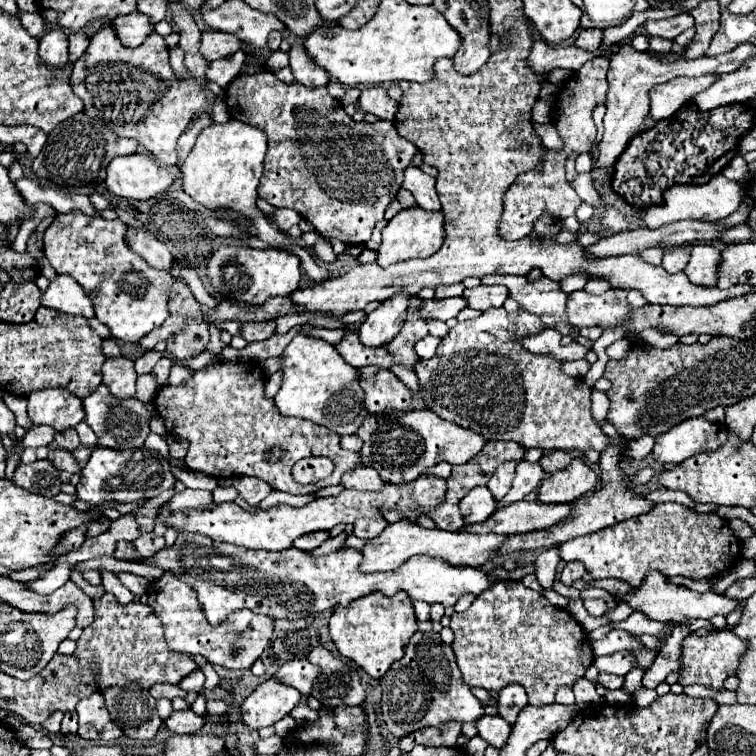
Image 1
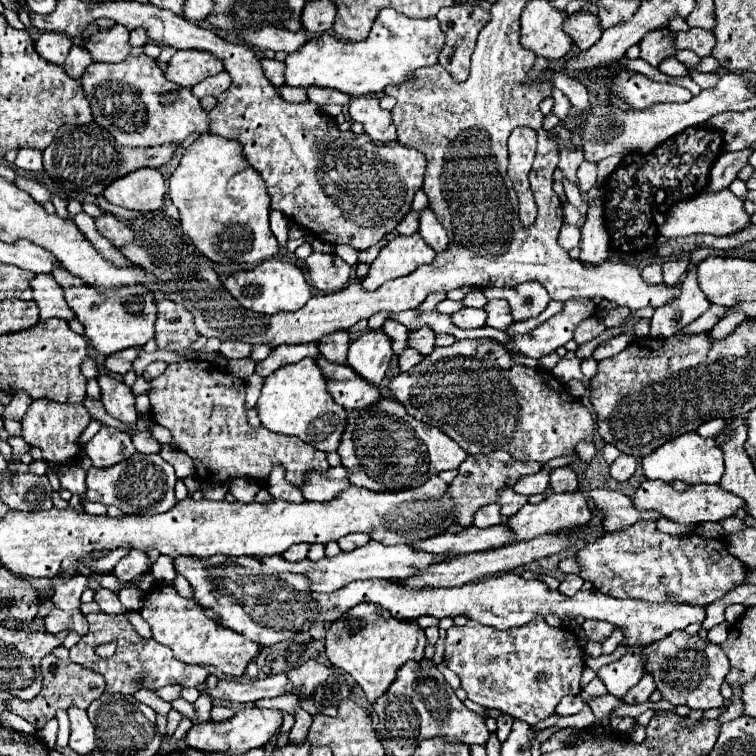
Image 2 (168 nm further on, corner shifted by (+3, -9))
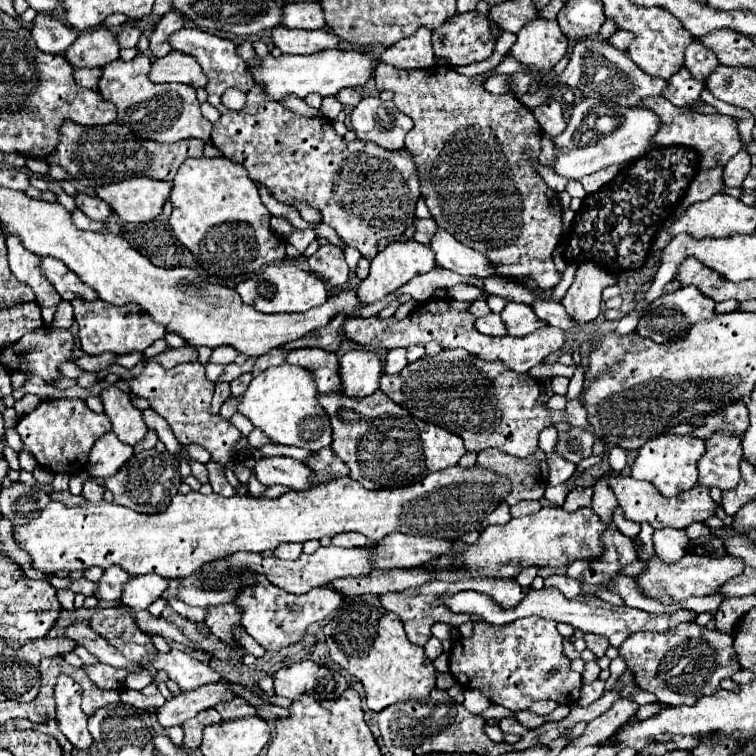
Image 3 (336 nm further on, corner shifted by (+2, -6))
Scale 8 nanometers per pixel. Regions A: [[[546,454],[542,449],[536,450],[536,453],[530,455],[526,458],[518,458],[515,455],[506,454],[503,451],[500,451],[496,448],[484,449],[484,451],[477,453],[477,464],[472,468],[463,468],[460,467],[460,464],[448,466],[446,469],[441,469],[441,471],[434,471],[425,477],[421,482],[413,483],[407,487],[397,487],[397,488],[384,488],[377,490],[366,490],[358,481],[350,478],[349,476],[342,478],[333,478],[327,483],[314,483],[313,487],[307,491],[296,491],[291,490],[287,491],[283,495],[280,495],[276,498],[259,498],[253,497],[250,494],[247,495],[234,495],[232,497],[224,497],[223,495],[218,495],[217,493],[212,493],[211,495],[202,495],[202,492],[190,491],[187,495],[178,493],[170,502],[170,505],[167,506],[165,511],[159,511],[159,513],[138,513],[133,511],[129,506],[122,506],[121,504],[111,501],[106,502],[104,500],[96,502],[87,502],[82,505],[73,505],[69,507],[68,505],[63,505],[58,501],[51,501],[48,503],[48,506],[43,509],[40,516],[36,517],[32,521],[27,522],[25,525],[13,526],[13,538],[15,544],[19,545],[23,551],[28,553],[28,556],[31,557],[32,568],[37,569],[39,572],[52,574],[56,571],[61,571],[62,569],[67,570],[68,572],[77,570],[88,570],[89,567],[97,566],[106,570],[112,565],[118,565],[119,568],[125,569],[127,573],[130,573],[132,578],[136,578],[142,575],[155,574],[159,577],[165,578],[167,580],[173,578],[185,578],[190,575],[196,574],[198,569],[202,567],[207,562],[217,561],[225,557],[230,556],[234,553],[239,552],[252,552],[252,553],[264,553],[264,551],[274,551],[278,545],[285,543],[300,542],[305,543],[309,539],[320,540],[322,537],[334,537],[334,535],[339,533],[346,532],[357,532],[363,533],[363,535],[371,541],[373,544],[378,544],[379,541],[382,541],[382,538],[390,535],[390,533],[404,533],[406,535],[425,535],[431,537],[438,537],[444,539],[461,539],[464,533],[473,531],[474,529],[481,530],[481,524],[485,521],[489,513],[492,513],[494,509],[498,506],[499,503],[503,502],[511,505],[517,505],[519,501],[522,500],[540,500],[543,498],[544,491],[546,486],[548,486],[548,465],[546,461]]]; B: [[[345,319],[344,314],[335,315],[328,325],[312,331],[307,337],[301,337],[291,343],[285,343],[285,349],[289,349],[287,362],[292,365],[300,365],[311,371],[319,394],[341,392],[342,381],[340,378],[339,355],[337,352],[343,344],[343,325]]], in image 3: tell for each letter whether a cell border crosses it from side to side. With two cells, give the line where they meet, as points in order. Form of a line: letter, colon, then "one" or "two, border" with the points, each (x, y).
A: two, border (477, 464), (489, 468), (508, 481), (510, 489), (502, 497), (503, 501)
B: two, border (289, 350), (301, 347), (320, 347), (336, 352)

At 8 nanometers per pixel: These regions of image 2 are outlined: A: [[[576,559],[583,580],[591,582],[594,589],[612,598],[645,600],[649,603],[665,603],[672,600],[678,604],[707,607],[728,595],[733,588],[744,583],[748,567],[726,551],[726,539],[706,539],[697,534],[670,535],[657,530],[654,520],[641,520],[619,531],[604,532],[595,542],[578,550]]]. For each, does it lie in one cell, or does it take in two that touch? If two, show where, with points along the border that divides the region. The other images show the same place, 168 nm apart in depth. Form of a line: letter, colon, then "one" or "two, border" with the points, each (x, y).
A: one

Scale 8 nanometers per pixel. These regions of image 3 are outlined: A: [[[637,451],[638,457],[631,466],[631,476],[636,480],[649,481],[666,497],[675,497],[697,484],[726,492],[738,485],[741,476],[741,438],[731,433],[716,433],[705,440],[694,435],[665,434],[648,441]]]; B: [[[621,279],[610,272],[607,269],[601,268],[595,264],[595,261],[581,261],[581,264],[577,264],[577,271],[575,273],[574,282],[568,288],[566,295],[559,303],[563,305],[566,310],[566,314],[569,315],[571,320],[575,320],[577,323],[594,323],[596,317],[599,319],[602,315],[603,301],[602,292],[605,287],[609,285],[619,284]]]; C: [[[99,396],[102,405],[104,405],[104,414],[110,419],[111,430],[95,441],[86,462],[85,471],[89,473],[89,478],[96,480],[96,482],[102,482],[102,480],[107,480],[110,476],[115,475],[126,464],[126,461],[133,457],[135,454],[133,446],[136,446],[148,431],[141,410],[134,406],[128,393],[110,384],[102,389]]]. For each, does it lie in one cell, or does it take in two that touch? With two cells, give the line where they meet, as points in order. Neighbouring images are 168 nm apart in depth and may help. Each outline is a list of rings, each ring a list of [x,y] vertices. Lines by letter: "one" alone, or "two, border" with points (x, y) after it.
A: two, border (705, 440), (705, 450), (697, 460), (697, 483)
B: one
C: two, border (111, 429), (120, 440), (132, 446)

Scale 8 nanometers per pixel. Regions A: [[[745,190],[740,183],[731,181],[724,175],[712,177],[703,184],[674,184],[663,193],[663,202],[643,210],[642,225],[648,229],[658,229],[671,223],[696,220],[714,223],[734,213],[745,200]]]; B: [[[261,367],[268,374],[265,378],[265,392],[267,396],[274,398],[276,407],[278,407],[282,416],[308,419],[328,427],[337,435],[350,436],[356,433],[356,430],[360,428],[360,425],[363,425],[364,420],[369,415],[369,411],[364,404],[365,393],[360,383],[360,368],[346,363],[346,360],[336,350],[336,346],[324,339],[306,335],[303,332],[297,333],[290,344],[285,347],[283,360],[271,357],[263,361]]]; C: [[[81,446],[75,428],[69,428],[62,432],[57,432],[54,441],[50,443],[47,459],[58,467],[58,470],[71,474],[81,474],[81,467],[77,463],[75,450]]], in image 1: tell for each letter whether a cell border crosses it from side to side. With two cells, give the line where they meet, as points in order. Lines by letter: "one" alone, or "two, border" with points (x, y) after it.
A: one
B: two, border (267, 373), (278, 369), (282, 371), (281, 384), (276, 394), (272, 397)
C: two, border (49, 448), (64, 447), (74, 453)

